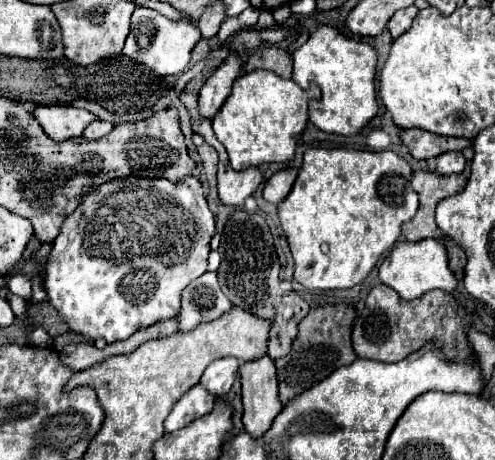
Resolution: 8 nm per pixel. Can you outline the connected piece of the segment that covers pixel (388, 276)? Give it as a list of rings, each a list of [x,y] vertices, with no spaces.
[[[424,238],[420,242],[408,242],[400,240],[380,262],[378,266],[378,278],[382,284],[394,288],[404,300],[418,298],[434,288],[440,288],[444,292],[452,292],[456,288],[456,278],[452,270],[448,268],[448,256],[446,248],[442,248],[442,242],[434,238]]]

